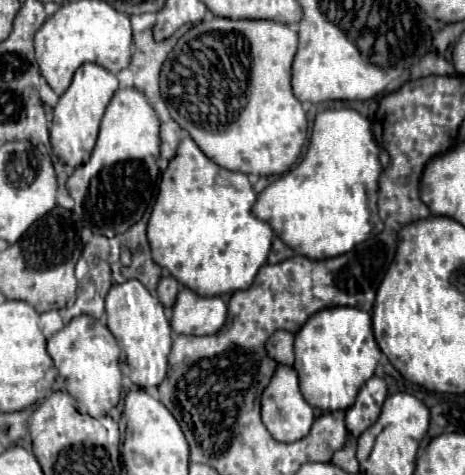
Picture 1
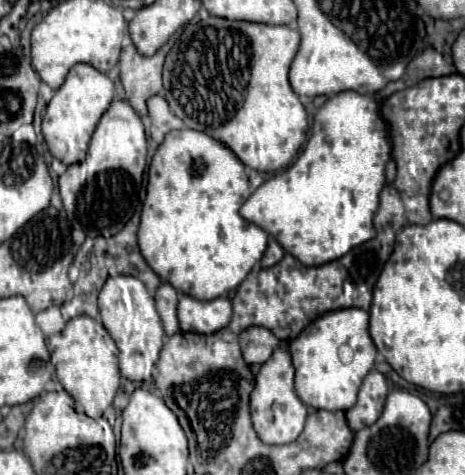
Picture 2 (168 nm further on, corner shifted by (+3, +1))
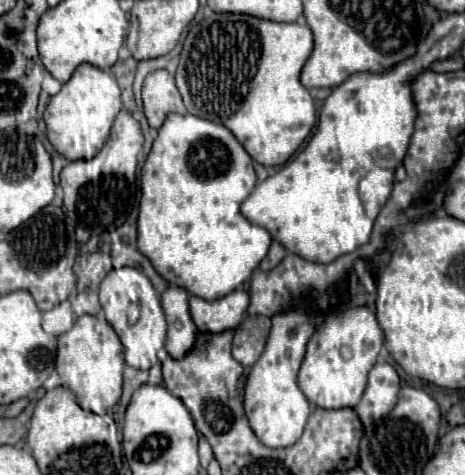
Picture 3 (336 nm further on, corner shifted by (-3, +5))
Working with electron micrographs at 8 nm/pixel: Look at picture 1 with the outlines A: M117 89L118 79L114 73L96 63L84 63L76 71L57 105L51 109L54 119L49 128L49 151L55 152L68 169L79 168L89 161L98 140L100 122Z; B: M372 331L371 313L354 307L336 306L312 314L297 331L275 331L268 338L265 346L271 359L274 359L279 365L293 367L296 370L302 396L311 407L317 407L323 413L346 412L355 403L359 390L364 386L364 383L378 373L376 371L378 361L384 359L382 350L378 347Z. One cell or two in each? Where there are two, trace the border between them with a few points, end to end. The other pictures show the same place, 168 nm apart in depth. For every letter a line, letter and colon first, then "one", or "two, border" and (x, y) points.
A: one
B: two, border (295, 331), (292, 346), (294, 355), (293, 366)

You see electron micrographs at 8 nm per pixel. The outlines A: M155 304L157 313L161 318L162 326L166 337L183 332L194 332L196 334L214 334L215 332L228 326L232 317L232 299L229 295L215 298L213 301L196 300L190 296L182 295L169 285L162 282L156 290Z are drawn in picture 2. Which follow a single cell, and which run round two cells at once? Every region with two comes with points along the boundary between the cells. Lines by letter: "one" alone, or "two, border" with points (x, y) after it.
A: two, border (181, 294), (177, 299), (176, 308), (179, 328), (181, 330)

